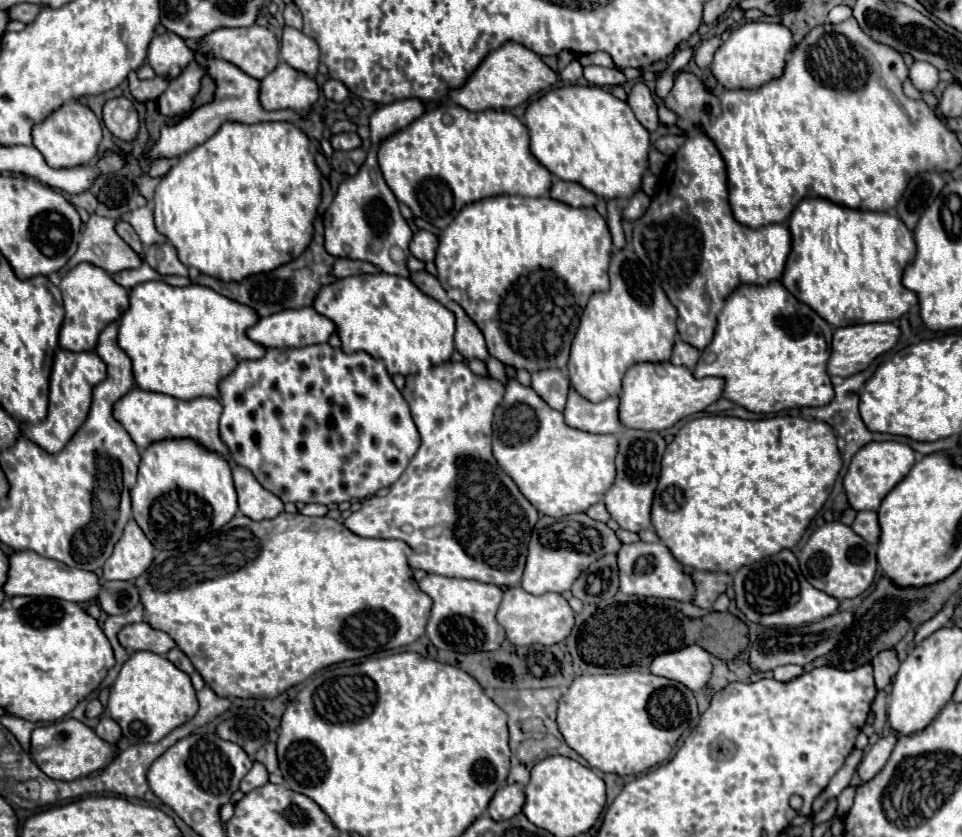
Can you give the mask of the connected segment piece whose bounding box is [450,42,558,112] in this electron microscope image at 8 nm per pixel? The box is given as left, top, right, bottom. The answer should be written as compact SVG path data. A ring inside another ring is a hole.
M506 42L502 48L490 52L482 64L474 70L468 82L450 92L450 98L466 110L488 110L488 108L514 108L524 104L530 96L554 86L558 82L558 74L546 66L538 54L524 48L516 42Z

